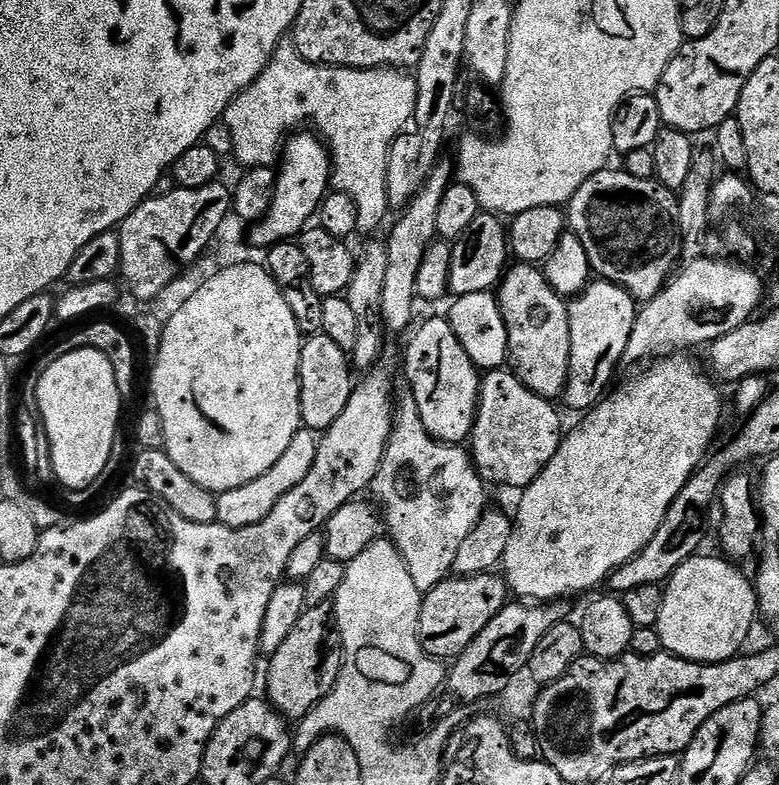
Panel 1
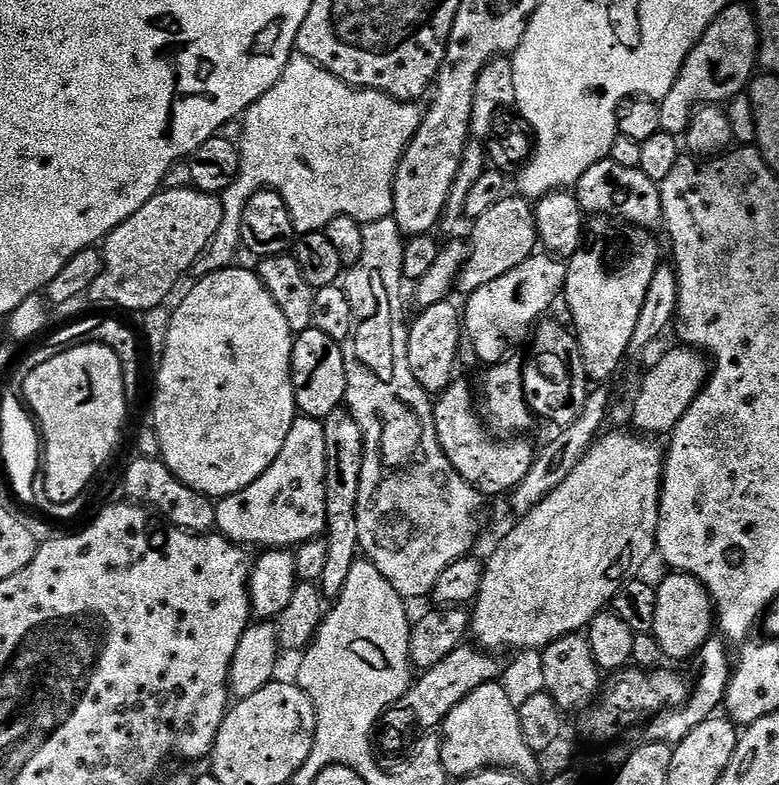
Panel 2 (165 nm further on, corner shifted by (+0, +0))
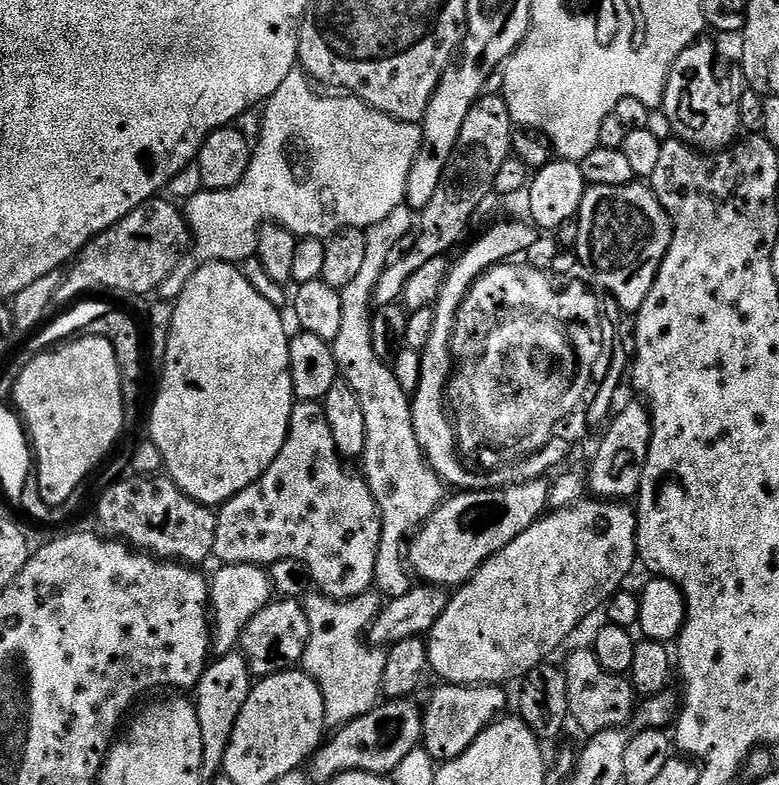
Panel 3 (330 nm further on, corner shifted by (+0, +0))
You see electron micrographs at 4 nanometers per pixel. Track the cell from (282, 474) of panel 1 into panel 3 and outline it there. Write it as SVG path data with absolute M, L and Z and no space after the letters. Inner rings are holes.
M315 400L292 405L288 437L274 462L246 490L234 494L216 512L213 557L220 564L270 566L279 560L297 560L308 570L313 585L333 600L353 600L373 587L374 566L380 545L380 521L368 520L370 497L363 475L347 472L345 461L336 451L323 407Z

